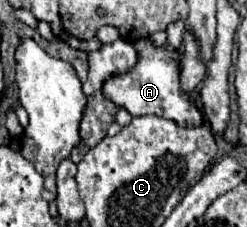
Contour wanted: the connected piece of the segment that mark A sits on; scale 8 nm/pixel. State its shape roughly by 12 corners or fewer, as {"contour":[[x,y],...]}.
{"contour":[[138,39],[140,61],[104,95],[182,127],[202,115],[178,81],[178,51]]}

